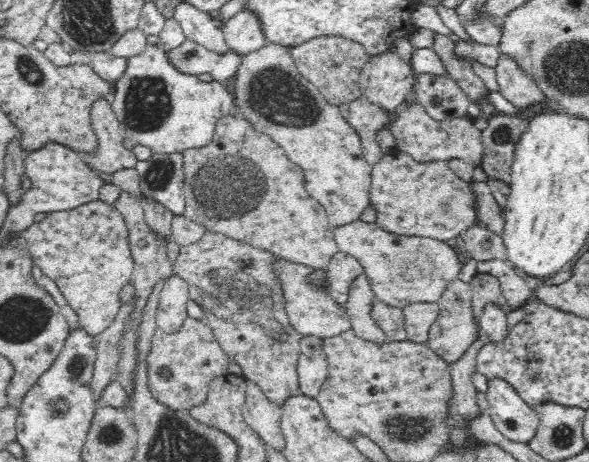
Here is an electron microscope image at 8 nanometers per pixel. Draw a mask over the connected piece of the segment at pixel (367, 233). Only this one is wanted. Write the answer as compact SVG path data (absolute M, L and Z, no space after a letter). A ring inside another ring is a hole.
M360 220L332 230L338 250L358 260L376 299L388 306L403 309L408 304L437 302L448 283L458 279L463 267L456 247L448 245L446 241L394 235L375 223Z

